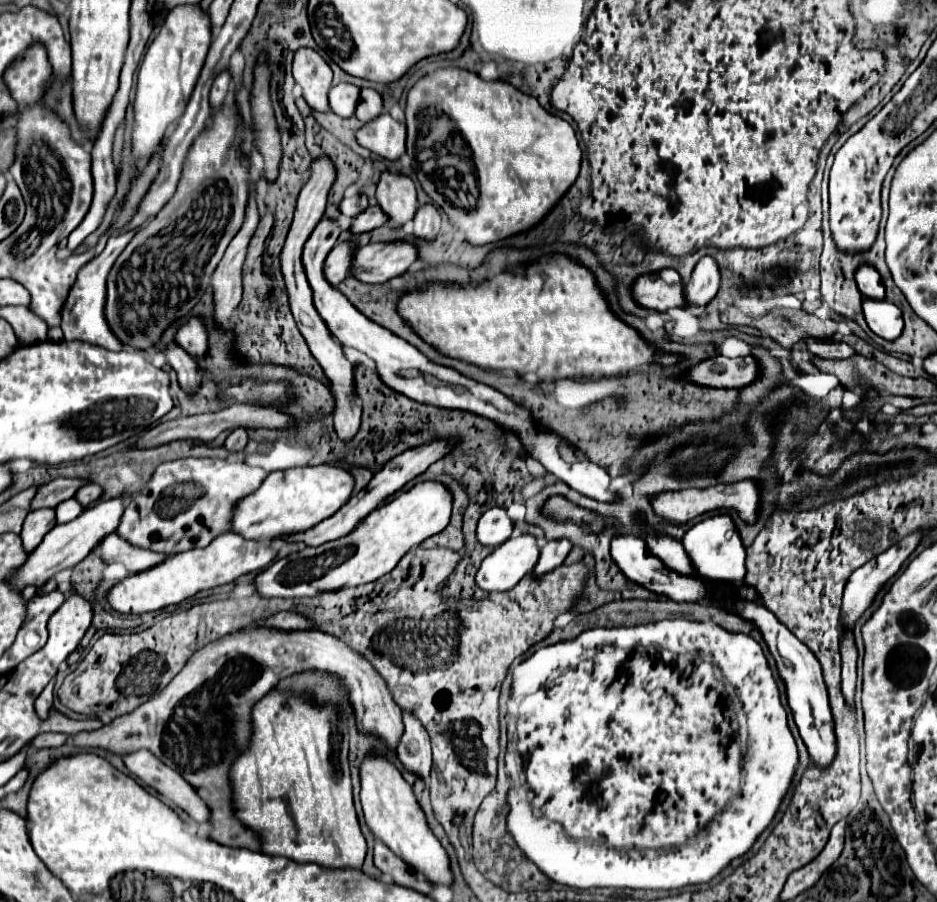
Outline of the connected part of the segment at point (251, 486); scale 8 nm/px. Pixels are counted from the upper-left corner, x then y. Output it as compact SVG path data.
M187 457L169 461L167 465L159 465L155 477L133 495L133 501L125 507L117 535L131 545L161 553L207 547L217 535L231 531L237 503L257 491L265 477L265 469L229 459Z

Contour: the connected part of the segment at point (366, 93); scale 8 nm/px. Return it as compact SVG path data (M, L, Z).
M361 89L359 91L359 103L357 103L357 109L355 109L355 117L361 123L367 123L367 121L375 119L381 111L383 111L381 95L375 89Z

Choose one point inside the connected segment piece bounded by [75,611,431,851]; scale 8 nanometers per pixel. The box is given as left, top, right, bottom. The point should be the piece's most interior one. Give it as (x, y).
(198, 724)

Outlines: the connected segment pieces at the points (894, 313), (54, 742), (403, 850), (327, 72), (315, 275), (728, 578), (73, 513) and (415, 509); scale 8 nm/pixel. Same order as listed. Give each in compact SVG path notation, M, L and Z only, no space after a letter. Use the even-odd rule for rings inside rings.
M863 299L863 315L869 329L883 339L891 341L903 331L901 311L887 299Z
M41 733L39 737L35 737L31 741L31 745L35 749L41 749L41 747L59 747L63 745L65 741L69 739L69 735L63 735L63 733Z
M365 755L361 767L361 805L365 811L367 827L379 837L395 855L399 855L407 865L423 873L431 883L451 885L453 875L449 869L449 857L437 837L427 827L425 815L415 801L411 785L403 779L401 771L385 755Z
M299 49L293 59L293 77L303 87L303 97L313 111L327 113L327 91L333 79L331 67L313 49Z
M323 217L323 221L319 221L315 225L313 233L309 235L309 239L305 243L303 265L305 265L305 273L307 273L307 279L309 279L311 289L313 289L315 307L317 307L319 315L323 317L323 321L327 323L327 327L331 329L333 337L343 347L359 349L369 359L373 359L375 365L377 365L381 381L389 389L393 389L393 391L397 391L397 393L401 393L401 395L405 395L405 397L409 397L417 403L445 407L445 409L461 409L461 411L471 411L471 413L477 413L481 417L487 417L487 419L495 421L499 427L503 427L505 431L513 431L519 437L525 453L529 457L537 459L539 463L543 463L543 467L551 475L555 475L559 481L567 483L571 489L575 489L581 495L587 495L595 501L605 501L605 503L617 503L619 501L619 493L611 489L611 477L607 475L607 471L603 467L591 463L575 445L571 445L571 451L569 451L569 443L563 441L559 435L541 431L539 425L535 425L533 415L527 407L517 405L515 401L511 401L501 391L497 391L489 385L477 383L475 379L469 379L469 377L461 375L459 371L455 371L451 367L443 367L443 365L429 361L411 343L403 341L401 337L395 337L395 333L391 333L389 329L367 319L363 313L359 313L347 301L347 297L343 297L337 289L333 289L323 279L323 263L325 263L327 253L335 247L339 233L341 233L339 223L335 219Z
M715 515L707 517L701 523L693 525L685 533L685 551L691 557L691 563L699 571L701 577L711 581L725 581L725 583L739 583L743 581L745 573L745 545L731 521L729 515Z
M67 499L55 507L57 511L57 523L69 523L71 519L79 517L83 513L83 505L77 499Z
M421 481L385 503L381 509L371 511L349 535L319 547L305 547L301 553L293 553L271 563L255 579L257 593L263 597L311 597L323 591L375 581L393 571L401 557L413 547L421 545L431 535L441 533L449 525L451 507L453 495L443 483Z

